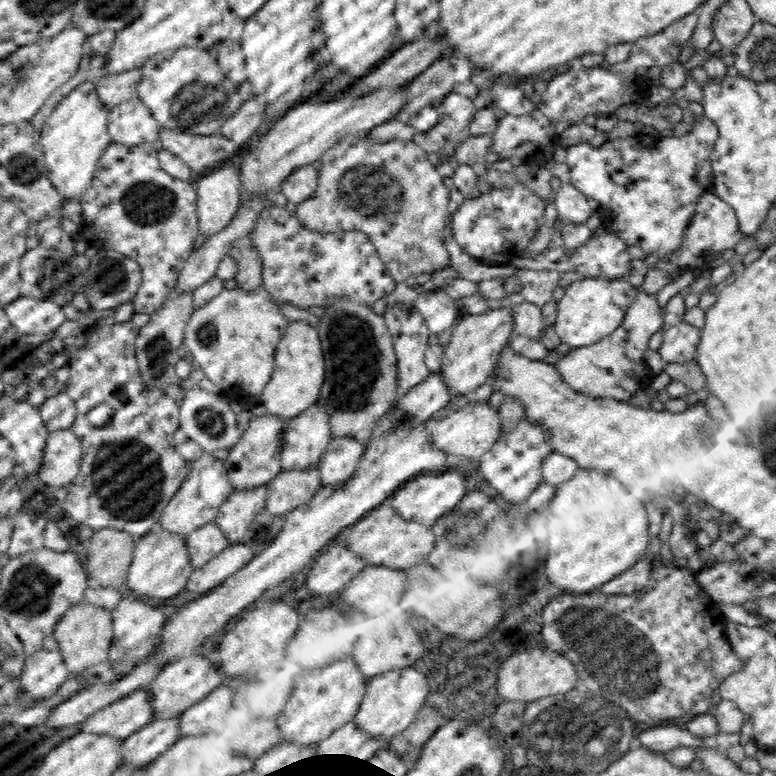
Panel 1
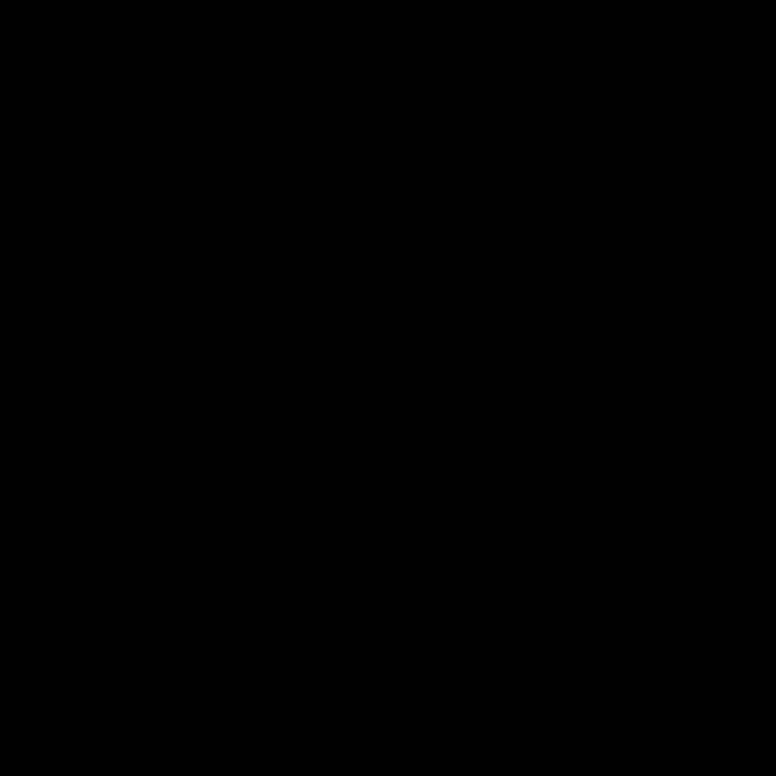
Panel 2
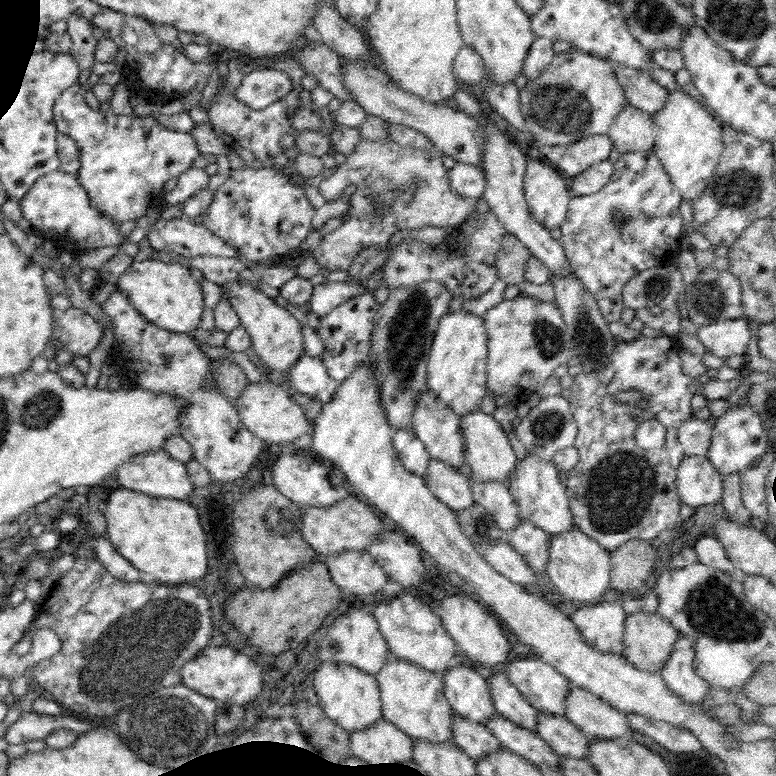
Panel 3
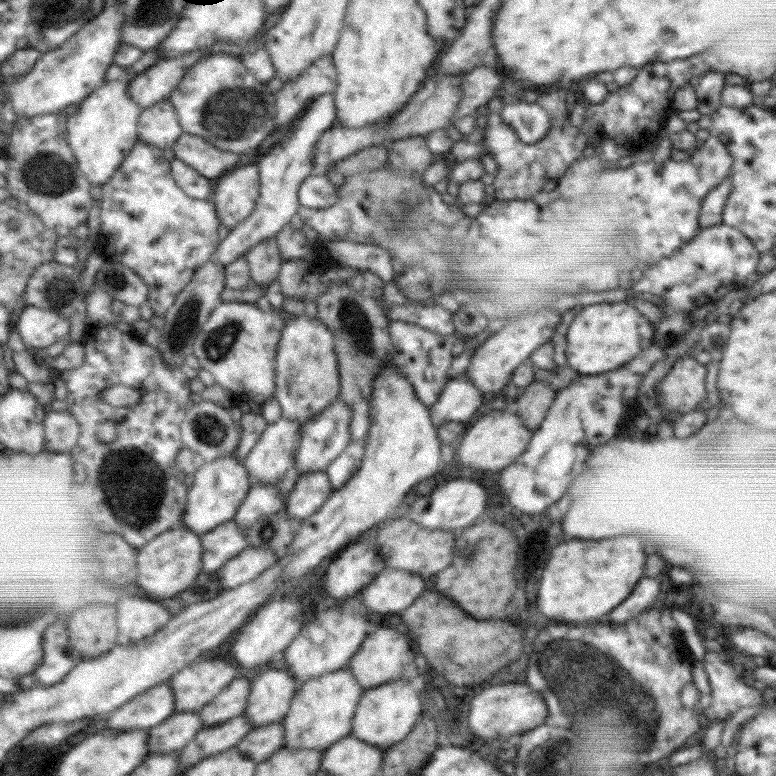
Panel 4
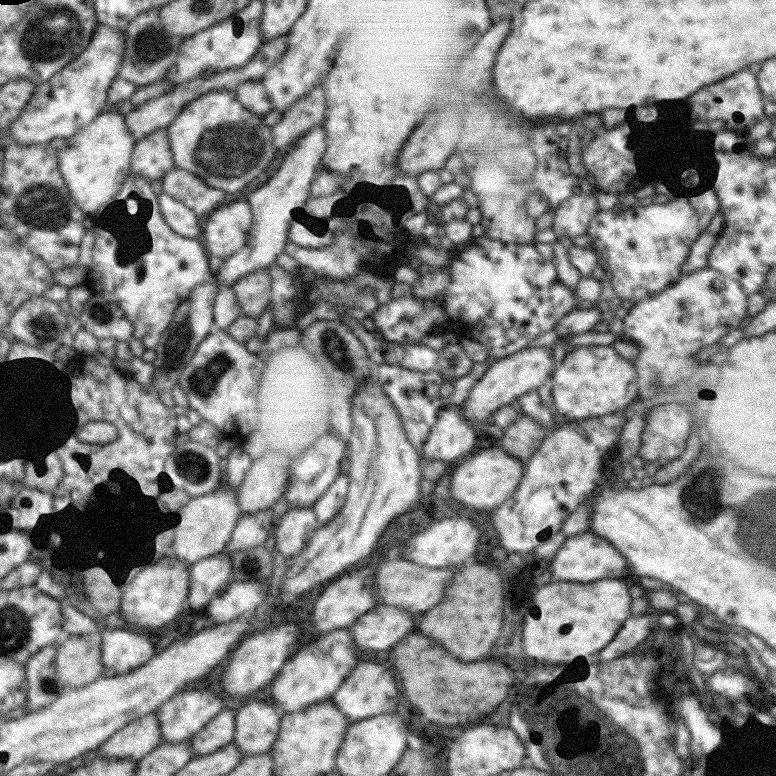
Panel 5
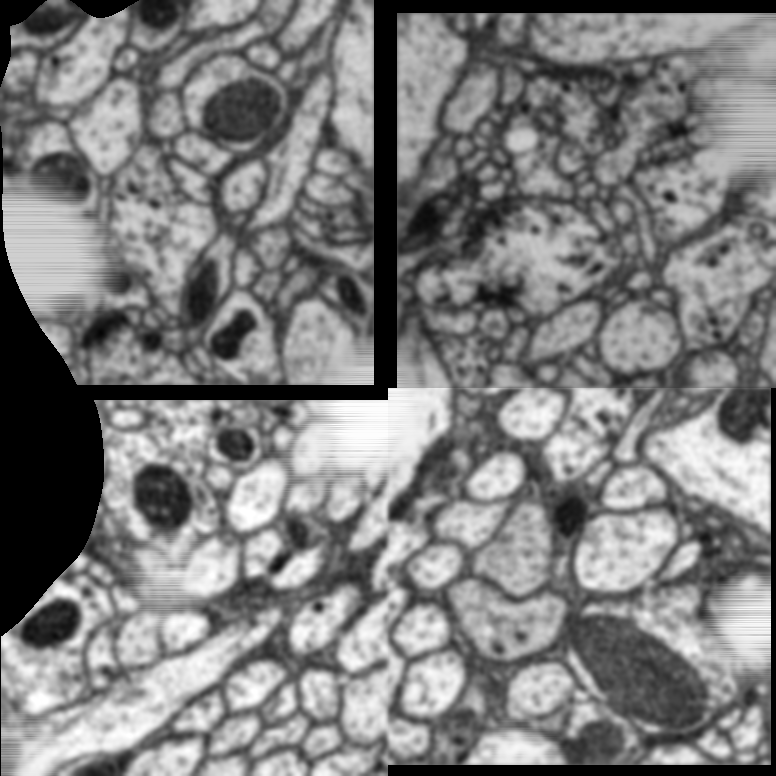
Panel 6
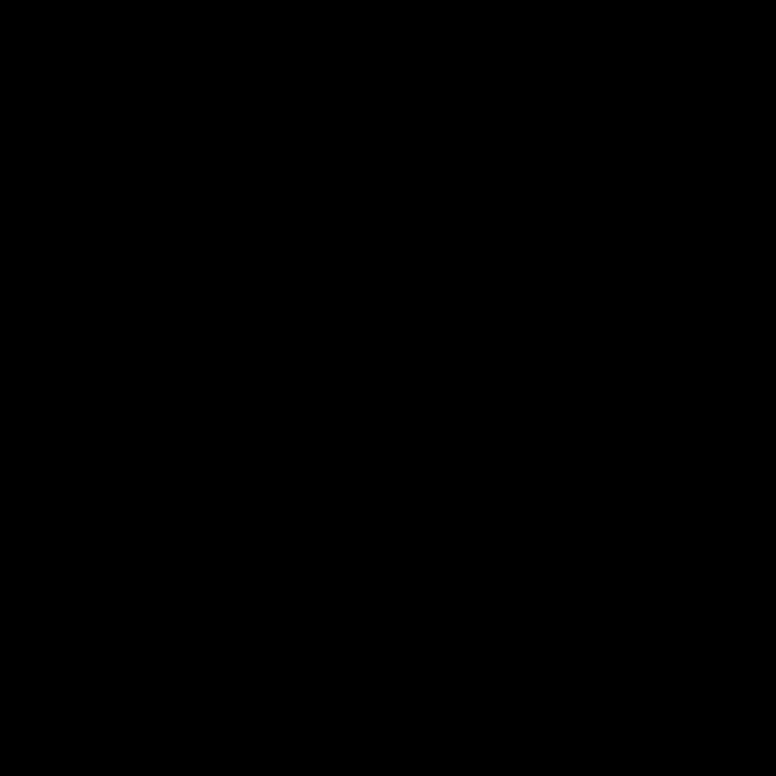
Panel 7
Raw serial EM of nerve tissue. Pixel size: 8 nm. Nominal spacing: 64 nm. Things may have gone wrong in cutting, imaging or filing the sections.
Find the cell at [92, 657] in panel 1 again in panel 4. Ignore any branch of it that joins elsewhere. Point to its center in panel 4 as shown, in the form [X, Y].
[94, 630]

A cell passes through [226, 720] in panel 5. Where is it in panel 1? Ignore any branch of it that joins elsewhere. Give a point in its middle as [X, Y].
[210, 714]

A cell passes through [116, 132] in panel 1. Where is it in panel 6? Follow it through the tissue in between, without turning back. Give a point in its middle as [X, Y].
[166, 120]

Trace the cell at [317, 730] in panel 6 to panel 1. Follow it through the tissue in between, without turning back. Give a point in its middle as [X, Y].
[249, 740]

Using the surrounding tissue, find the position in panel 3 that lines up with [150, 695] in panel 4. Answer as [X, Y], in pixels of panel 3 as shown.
[582, 695]

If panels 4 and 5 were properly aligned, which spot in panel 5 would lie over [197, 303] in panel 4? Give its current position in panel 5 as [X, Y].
[184, 340]

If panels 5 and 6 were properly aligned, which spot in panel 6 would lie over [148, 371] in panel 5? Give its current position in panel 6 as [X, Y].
[171, 337]

